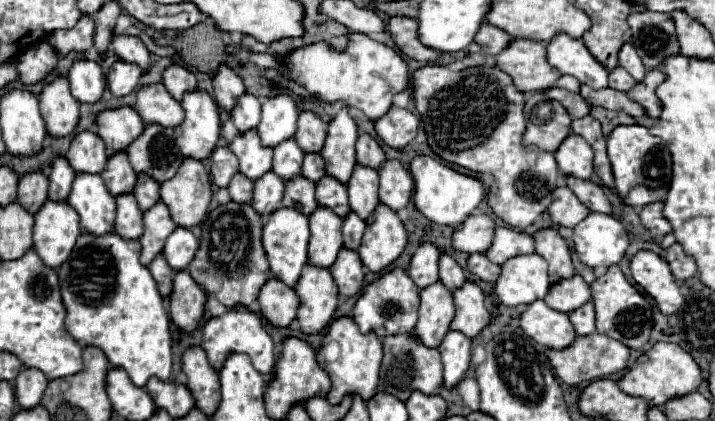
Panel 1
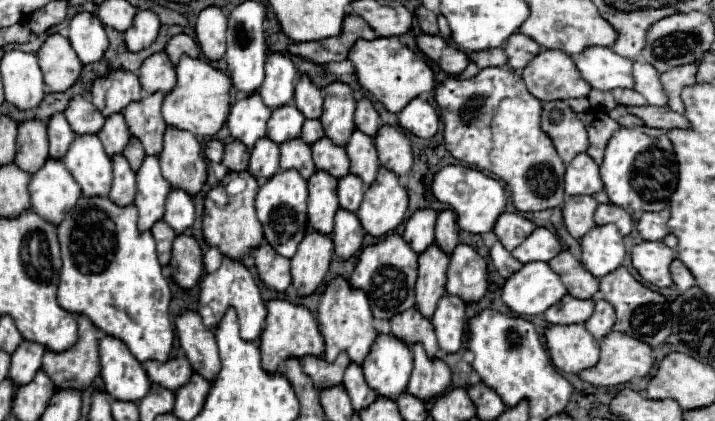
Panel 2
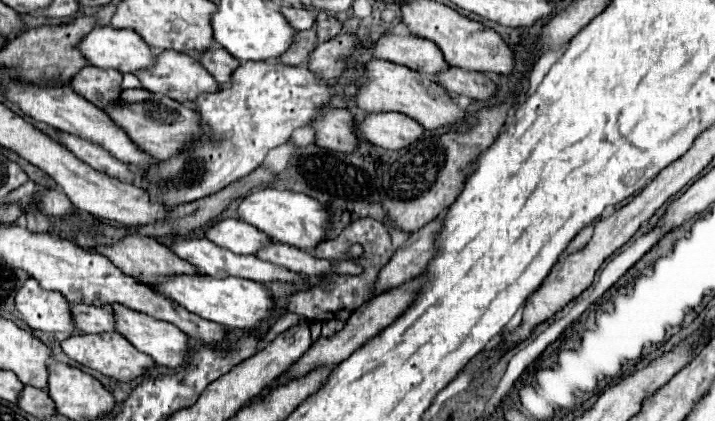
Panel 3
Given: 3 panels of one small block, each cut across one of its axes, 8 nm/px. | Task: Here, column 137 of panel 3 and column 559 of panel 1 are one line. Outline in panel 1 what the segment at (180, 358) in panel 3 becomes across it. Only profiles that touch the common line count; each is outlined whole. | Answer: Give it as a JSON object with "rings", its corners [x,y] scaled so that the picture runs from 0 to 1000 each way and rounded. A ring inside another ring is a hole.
{"rings":[[[761,713],[736,727],[727,746],[727,779],[761,827],[792,827],[806,803],[794,746],[766,732]]]}

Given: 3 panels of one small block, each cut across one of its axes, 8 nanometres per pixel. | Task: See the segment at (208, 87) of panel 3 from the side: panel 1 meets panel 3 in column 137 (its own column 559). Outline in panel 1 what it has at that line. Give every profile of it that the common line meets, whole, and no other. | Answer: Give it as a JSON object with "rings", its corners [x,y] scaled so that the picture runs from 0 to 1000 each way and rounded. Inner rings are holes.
{"rings":[[[719,90],[710,114],[694,133],[694,157],[719,190],[727,219],[772,209],[783,185],[783,171],[764,143],[761,105],[733,90]]]}

